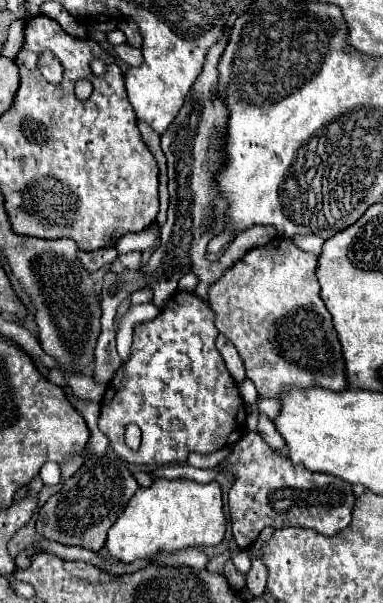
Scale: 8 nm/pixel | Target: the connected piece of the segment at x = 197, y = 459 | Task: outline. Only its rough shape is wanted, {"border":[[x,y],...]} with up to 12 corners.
{"border":[[230,448],[216,450],[212,454],[188,456],[188,464],[208,470],[216,468],[222,458],[230,454]]}

